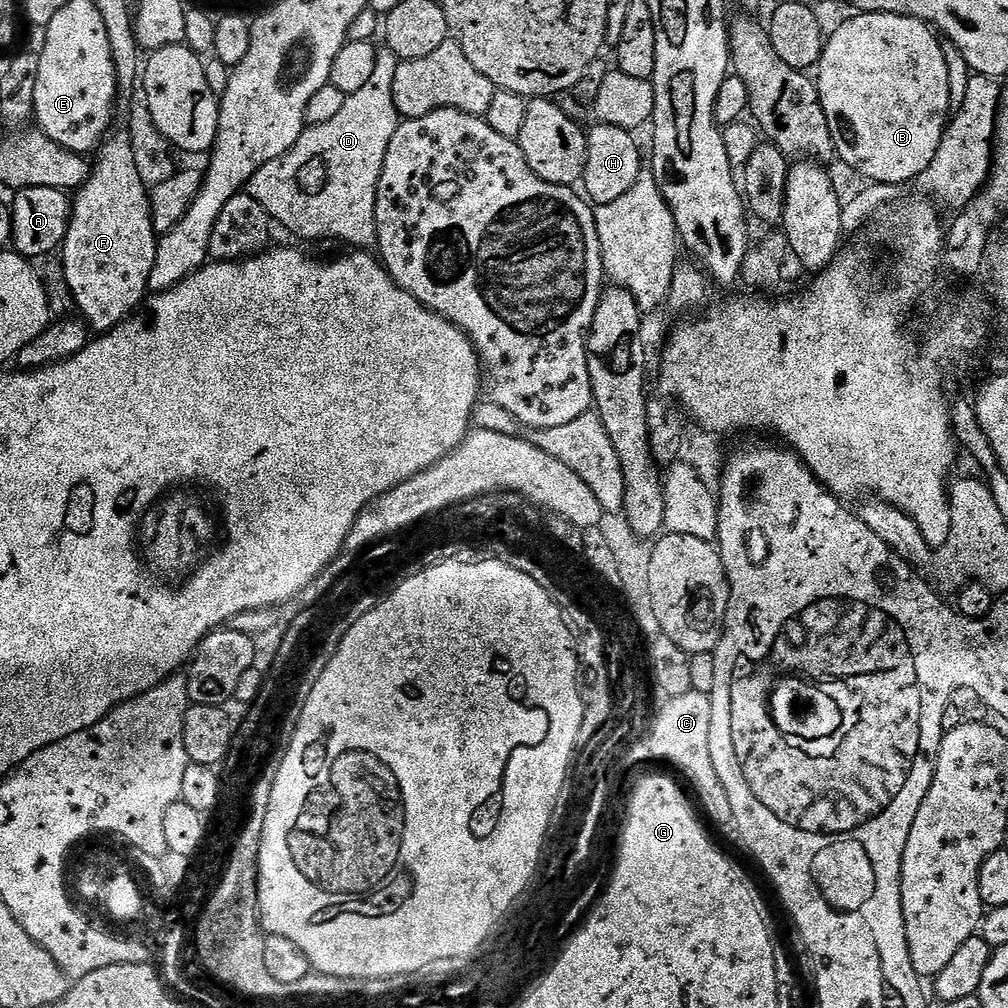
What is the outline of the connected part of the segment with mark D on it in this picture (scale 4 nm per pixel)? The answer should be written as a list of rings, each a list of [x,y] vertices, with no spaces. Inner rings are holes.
[[[384,66],[376,67],[372,72],[372,77],[365,84],[359,85],[355,89],[356,93],[353,94],[352,92],[347,97],[342,110],[334,118],[321,124],[305,127],[304,133],[302,133],[296,145],[283,158],[274,158],[274,162],[268,162],[258,174],[254,174],[252,181],[246,185],[247,195],[253,196],[258,202],[262,202],[262,206],[272,215],[273,221],[279,227],[281,224],[286,231],[293,232],[294,235],[301,236],[304,240],[345,240],[346,243],[352,244],[348,246],[372,246],[376,244],[376,195],[378,194],[378,186],[382,178],[388,147],[394,138],[398,123],[398,113],[394,102],[394,94],[392,93],[392,78],[393,73],[389,69],[387,72]]]

